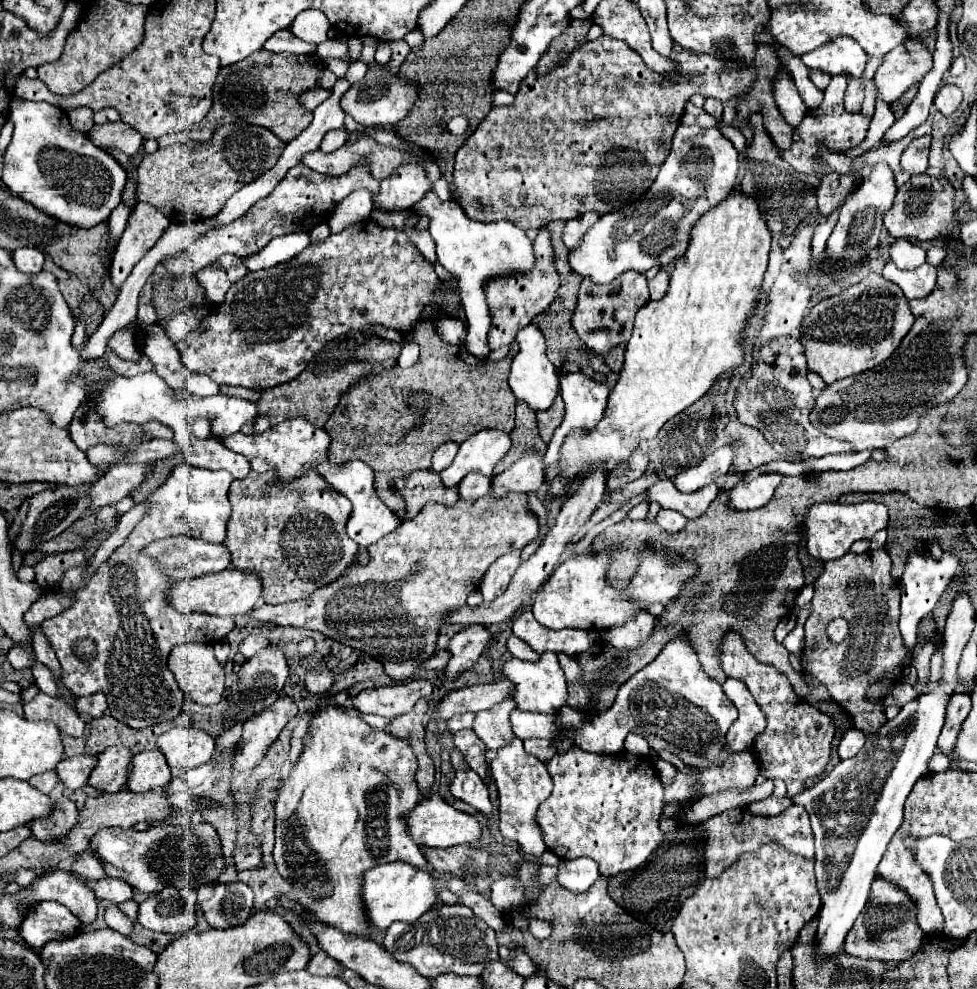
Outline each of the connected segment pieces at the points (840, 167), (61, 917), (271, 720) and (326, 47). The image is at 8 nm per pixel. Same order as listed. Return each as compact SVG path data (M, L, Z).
M819 150L819 152L821 152L821 158L823 158L831 168L835 168L837 172L849 172L849 170L851 170L851 158L849 158L849 156L829 154L827 150Z
M39 902L21 922L19 934L27 942L27 946L41 950L47 942L55 940L57 934L75 936L79 924L79 918L59 902Z
M281 694L267 710L251 716L243 724L243 736L237 748L235 768L237 770L255 768L265 756L267 748L277 740L283 726L295 716L297 716L297 704L293 702L293 698L285 694Z
M341 36L341 38L333 38L333 40L325 40L323 44L319 44L317 46L317 56L321 58L321 60L327 60L327 58L343 58L343 60L347 60L347 56L349 54L345 54L345 52L349 52L347 50L347 36Z

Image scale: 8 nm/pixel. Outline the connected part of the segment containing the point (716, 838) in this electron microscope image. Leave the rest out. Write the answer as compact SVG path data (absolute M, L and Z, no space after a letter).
M791 806L779 816L759 816L751 814L747 808L725 810L713 818L709 818L701 830L705 832L705 874L709 878L717 878L729 866L741 858L745 852L757 852L763 844L779 844L781 848L799 854L803 858L813 860L813 830L809 824L809 814L803 806Z

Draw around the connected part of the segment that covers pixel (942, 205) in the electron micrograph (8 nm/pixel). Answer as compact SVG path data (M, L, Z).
M929 174L911 176L899 186L891 210L885 214L885 228L893 238L913 238L919 242L933 242L955 218L955 188L947 178Z

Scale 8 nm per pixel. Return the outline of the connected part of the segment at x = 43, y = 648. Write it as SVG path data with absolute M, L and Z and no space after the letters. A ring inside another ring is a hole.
M37 626L37 628L33 630L33 634L31 634L31 636L33 636L33 650L35 650L37 660L39 660L41 664L49 666L49 668L55 672L55 678L57 678L57 674L59 674L59 660L57 660L57 656L55 656L55 652L53 652L53 648L51 648L51 644L49 644L47 636L43 634L41 626Z

